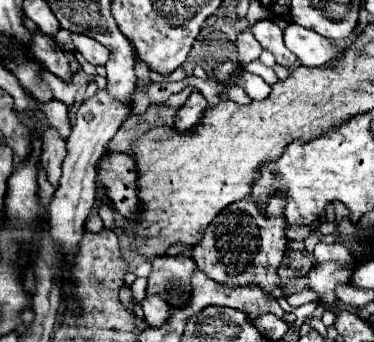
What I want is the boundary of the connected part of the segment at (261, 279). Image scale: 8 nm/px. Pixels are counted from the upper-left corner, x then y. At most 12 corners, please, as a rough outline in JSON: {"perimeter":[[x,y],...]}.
{"perimeter":[[286,194],[222,210],[194,246],[220,284],[282,296]]}

